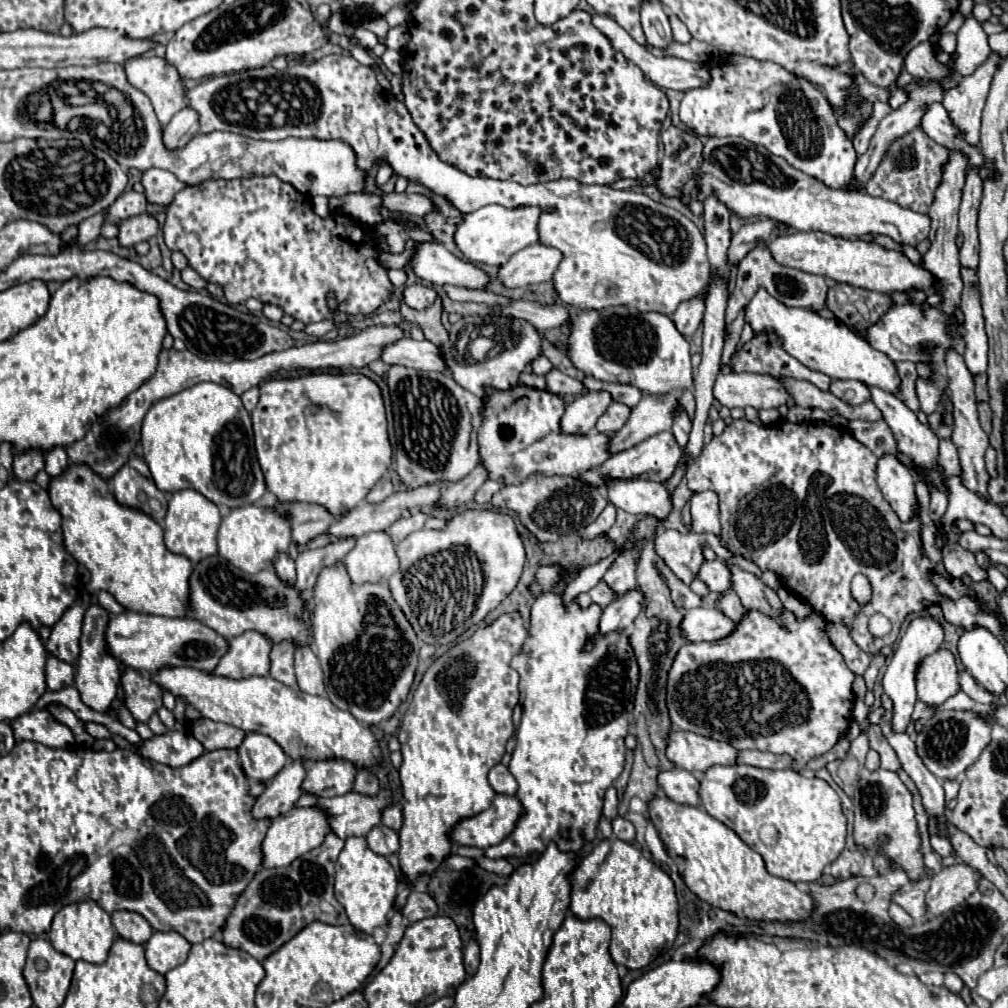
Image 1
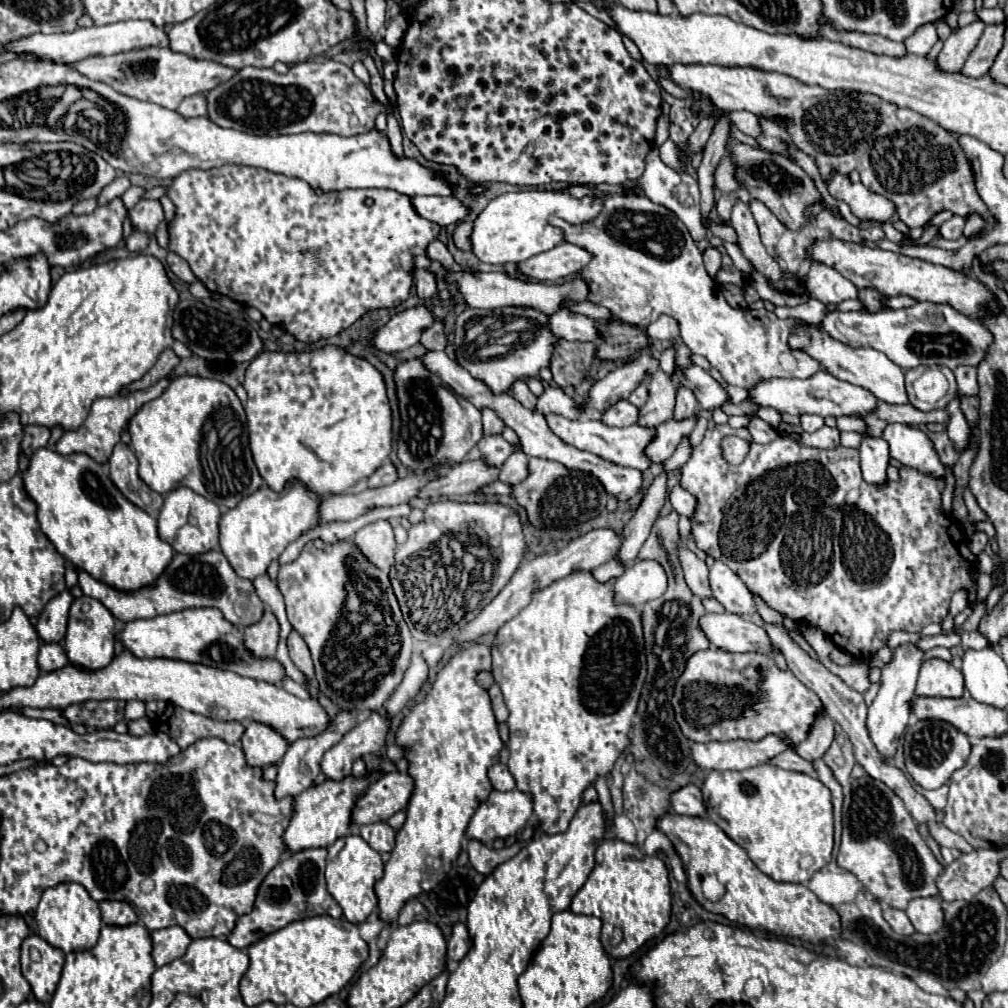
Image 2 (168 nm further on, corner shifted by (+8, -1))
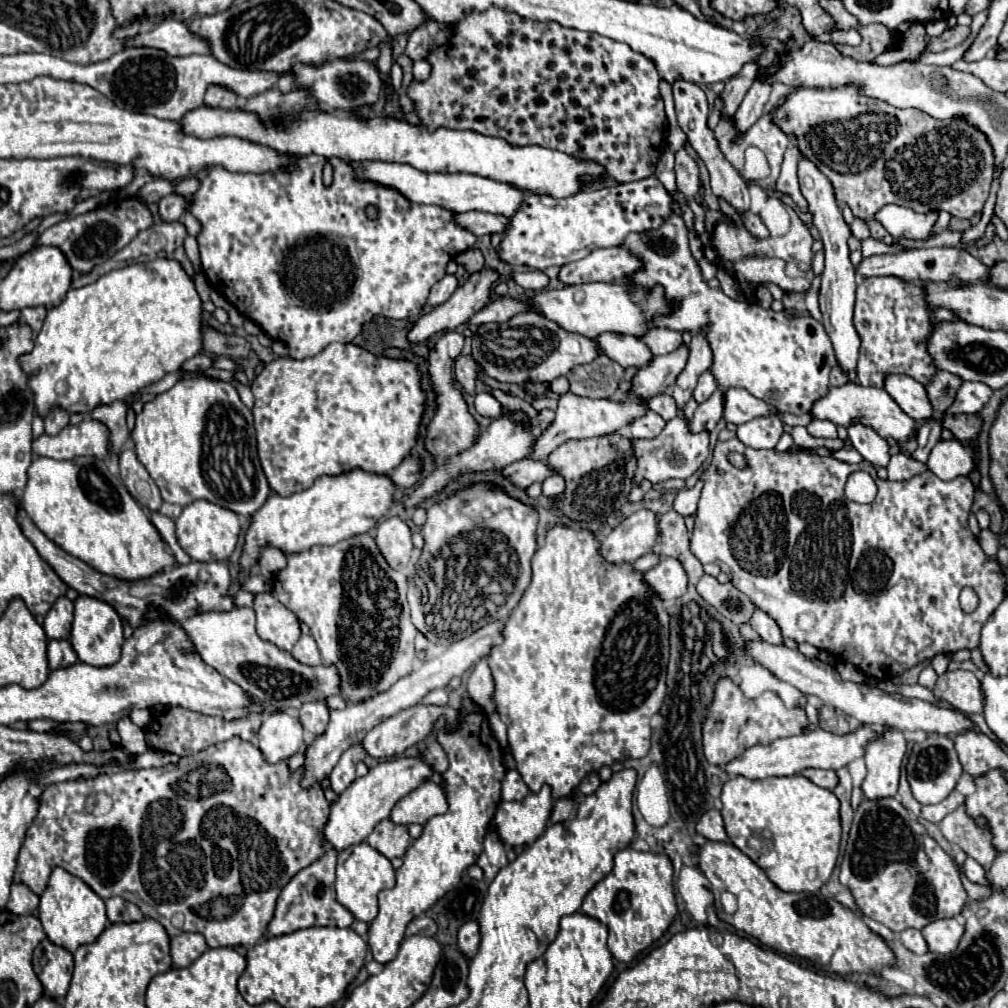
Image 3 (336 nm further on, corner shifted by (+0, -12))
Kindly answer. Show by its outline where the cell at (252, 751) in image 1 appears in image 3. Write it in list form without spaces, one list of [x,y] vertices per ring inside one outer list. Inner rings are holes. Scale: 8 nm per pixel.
[[[277,710],[265,716],[259,730],[259,748],[263,756],[275,764],[277,760],[287,760],[305,746],[303,726],[297,716],[291,716],[285,710]]]

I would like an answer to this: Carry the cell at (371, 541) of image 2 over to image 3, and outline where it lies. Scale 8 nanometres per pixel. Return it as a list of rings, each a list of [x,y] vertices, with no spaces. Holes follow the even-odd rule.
[[[391,516],[383,520],[377,526],[375,540],[391,568],[403,570],[409,564],[413,542],[411,542],[411,530],[403,518]]]

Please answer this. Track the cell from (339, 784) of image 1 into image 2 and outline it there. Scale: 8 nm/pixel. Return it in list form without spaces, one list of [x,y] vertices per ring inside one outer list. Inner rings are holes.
[[[371,713],[365,721],[357,723],[343,739],[333,745],[321,761],[321,771],[331,781],[341,781],[351,775],[351,765],[357,757],[373,753],[383,747],[385,735],[389,731],[389,721],[379,715]]]

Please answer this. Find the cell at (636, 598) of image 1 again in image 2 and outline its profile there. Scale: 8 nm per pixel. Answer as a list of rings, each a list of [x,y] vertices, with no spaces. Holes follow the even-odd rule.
[[[635,561],[615,581],[615,603],[641,607],[645,601],[657,599],[667,589],[667,575],[657,561]]]

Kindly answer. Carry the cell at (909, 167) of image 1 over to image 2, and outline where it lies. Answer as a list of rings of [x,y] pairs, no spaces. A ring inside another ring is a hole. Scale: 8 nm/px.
[[[675,63],[667,67],[669,77],[675,85],[701,93],[709,97],[715,107],[723,111],[751,111],[763,117],[789,117],[793,133],[793,143],[803,153],[811,155],[819,167],[821,177],[829,177],[831,169],[839,173],[851,173],[853,169],[859,171],[861,183],[877,193],[893,201],[899,219],[907,227],[923,227],[937,211],[949,209],[955,215],[979,213],[991,227],[997,225],[997,219],[991,215],[987,205],[977,195],[973,185],[973,171],[969,169],[969,161],[961,153],[957,141],[953,141],[953,133],[939,127],[935,121],[921,117],[911,109],[899,109],[893,103],[887,103],[871,93],[845,93],[845,91],[827,91],[817,85],[805,85],[793,77],[785,77],[781,73],[765,73],[749,67],[719,67],[719,65],[683,65]]]

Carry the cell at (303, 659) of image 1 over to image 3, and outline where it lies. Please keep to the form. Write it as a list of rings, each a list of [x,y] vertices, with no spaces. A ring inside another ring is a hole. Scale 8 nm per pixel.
[[[303,634],[299,638],[299,642],[293,646],[291,654],[301,660],[303,664],[309,664],[309,666],[317,666],[321,664],[321,654],[319,654],[319,648],[317,648],[317,642],[313,640],[313,636],[309,634]]]

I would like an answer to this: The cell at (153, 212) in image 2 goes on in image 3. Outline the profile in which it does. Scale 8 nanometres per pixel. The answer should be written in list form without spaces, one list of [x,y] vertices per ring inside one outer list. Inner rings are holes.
[[[169,194],[159,202],[159,214],[163,220],[179,220],[185,212],[185,198],[181,194]]]

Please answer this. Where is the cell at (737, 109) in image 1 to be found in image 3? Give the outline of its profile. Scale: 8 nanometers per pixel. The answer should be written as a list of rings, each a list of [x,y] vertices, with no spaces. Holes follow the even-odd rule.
[[[887,204],[875,214],[875,220],[879,220],[893,238],[929,240],[933,236],[933,224],[937,222],[937,212],[931,210],[925,214],[917,214],[911,208]]]

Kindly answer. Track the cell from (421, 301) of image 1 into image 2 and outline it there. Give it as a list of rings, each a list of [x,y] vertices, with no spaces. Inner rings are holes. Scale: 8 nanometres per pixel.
[[[423,269],[415,271],[415,275],[417,275],[417,283],[415,283],[415,287],[417,287],[417,295],[419,295],[419,299],[421,299],[421,301],[431,299],[431,297],[437,293],[437,289],[435,289],[435,275],[431,275],[431,273],[423,271]]]

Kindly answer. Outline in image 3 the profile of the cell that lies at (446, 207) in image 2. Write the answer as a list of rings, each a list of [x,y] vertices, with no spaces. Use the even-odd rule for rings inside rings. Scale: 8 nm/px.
[[[465,212],[465,214],[455,214],[457,224],[463,228],[469,228],[475,236],[483,234],[499,234],[505,232],[509,220],[505,216],[497,214],[487,214],[487,212]]]

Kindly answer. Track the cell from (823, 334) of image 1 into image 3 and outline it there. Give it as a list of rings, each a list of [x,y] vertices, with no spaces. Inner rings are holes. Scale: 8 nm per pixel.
[[[889,376],[885,380],[885,390],[897,404],[913,418],[913,420],[927,420],[933,416],[933,406],[927,398],[927,390],[921,382],[909,376]]]

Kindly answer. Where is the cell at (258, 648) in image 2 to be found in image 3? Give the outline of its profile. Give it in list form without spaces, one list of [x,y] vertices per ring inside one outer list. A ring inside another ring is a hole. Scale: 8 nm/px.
[[[261,592],[253,596],[253,610],[257,614],[257,634],[263,640],[277,644],[279,648],[291,650],[301,636],[299,618],[285,608],[275,594]]]

